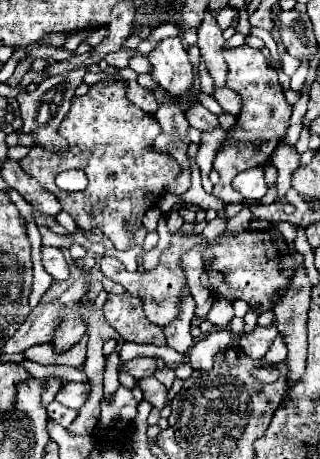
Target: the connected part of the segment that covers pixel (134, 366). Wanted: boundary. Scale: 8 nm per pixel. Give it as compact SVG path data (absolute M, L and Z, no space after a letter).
M135 358L135 360L125 362L125 366L119 366L119 370L127 370L135 378L153 376L157 370L157 358Z

